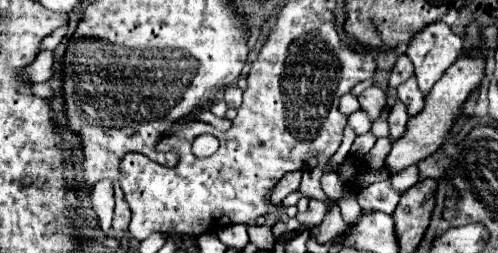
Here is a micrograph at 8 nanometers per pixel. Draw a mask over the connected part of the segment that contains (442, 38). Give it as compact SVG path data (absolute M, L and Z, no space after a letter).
M442 20L424 26L424 30L412 36L406 54L414 64L414 74L424 94L428 94L428 88L432 88L444 70L458 60L462 48L464 40Z

